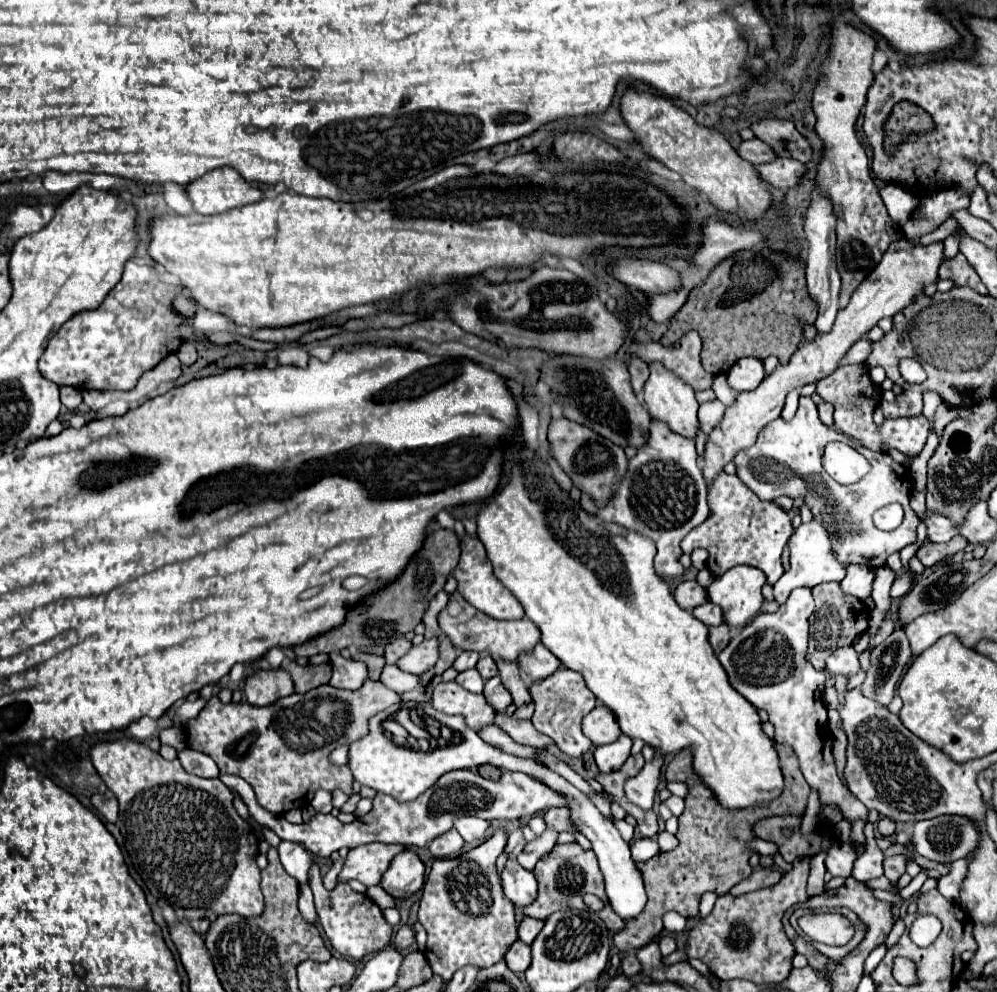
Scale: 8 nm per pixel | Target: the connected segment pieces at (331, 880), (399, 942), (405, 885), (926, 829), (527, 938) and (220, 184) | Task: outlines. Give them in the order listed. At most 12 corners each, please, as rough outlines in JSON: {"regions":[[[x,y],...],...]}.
{"regions":[[[338,858],[323,877],[324,887],[331,891],[343,868],[344,860]],[[399,927],[393,943],[397,949],[407,949],[415,941],[413,929]],[[415,851],[397,855],[381,879],[395,899],[417,893],[425,865]],[[969,817],[917,821],[915,851],[937,863],[971,853],[981,831]],[[523,917],[519,939],[527,945],[543,929],[543,921]],[[231,167],[187,185],[201,215],[257,203],[263,191]]]}

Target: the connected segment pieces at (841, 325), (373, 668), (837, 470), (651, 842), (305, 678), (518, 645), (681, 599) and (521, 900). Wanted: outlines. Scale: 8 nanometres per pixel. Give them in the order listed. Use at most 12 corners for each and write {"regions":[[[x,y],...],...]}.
{"regions":[[[899,239],[837,313],[709,433],[707,485],[837,371],[853,343],[937,281],[943,241]],[[355,653],[353,659],[367,663],[373,681],[381,677],[385,657]],[[827,443],[823,469],[857,483],[871,465],[847,443]],[[651,839],[631,843],[635,861],[649,861],[659,853],[659,845]],[[285,661],[283,669],[305,693],[331,679],[331,665],[297,665]],[[457,591],[439,627],[463,651],[517,663],[537,625],[491,619]],[[683,581],[675,601],[693,611],[707,603],[707,591],[697,581]],[[507,861],[503,893],[525,909],[537,899],[537,879],[517,861]]]}

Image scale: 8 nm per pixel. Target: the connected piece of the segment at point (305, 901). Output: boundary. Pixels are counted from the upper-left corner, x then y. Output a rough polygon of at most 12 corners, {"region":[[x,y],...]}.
{"region":[[309,885],[301,889],[299,911],[309,923],[317,923]]}

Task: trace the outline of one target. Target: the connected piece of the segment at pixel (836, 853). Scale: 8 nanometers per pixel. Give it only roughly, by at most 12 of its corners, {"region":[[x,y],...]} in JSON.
{"region":[[851,843],[829,849],[825,865],[833,877],[851,877],[857,851]]}

